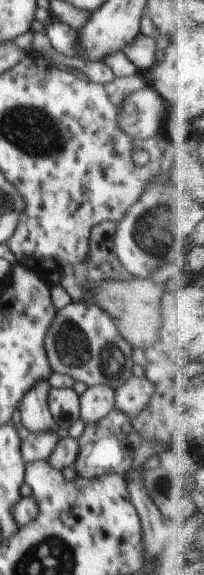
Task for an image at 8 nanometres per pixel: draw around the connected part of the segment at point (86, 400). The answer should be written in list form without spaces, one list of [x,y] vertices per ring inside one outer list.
[[[102,384],[88,387],[79,401],[80,419],[86,424],[101,421],[116,405],[114,389]]]

